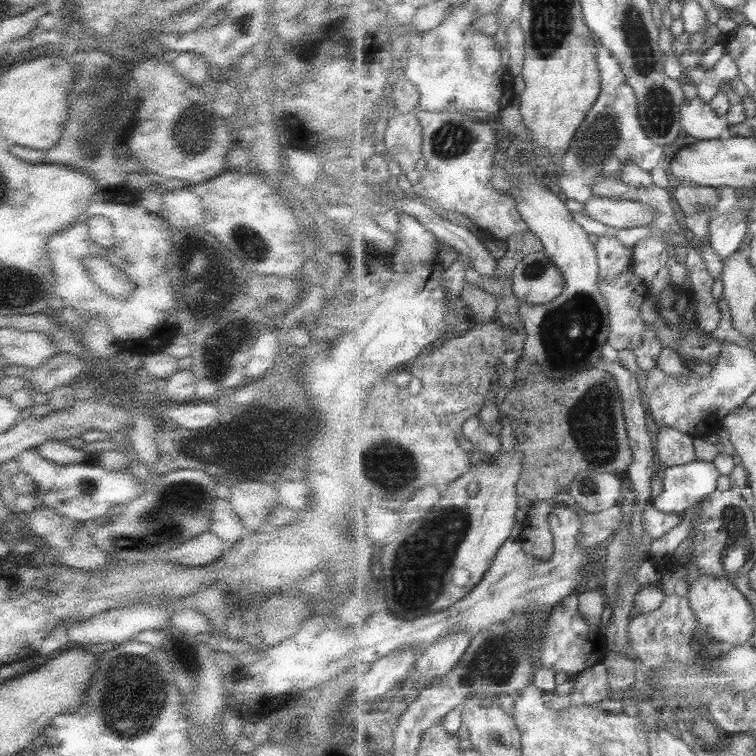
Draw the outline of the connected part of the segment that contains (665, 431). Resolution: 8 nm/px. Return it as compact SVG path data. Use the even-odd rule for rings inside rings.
M664 426L660 428L658 441L655 443L659 462L668 467L683 466L698 461L695 440L681 430Z

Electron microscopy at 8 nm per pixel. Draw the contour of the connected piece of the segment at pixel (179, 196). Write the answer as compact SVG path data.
M191 186L180 188L180 190L170 190L163 194L163 204L160 210L161 218L169 223L171 230L183 230L194 226L204 225L203 206L199 197L193 192Z

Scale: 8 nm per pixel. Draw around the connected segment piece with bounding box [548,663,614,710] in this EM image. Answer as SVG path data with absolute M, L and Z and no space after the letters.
M603 663L583 673L575 682L576 685L568 696L556 696L553 692L548 706L565 710L571 706L597 705L606 702L606 698L610 698L610 693L614 693L610 688L610 670Z

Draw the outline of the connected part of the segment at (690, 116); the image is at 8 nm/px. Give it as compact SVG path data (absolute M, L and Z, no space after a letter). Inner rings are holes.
M697 96L687 99L682 110L683 129L687 134L700 141L726 139L734 137L732 122L722 117L704 98Z

